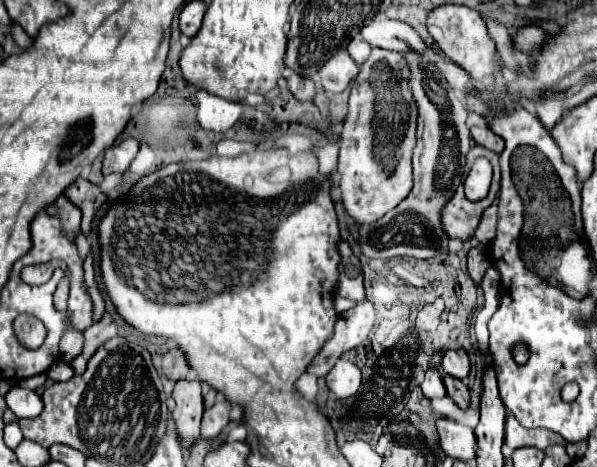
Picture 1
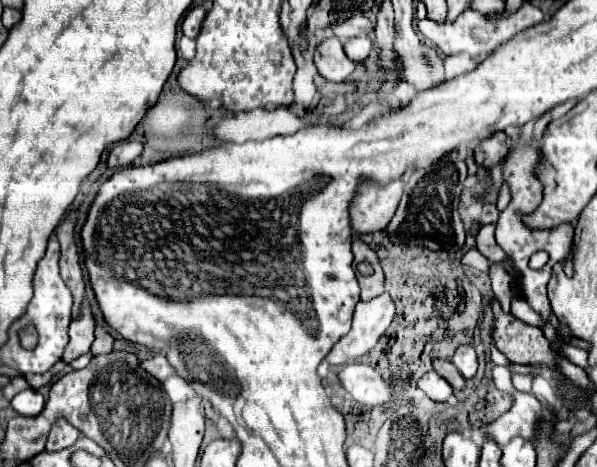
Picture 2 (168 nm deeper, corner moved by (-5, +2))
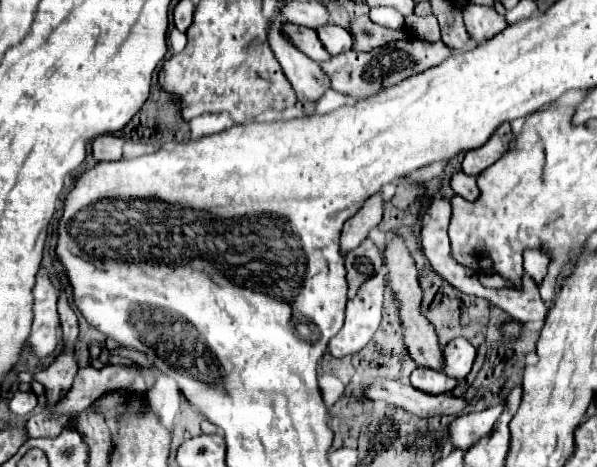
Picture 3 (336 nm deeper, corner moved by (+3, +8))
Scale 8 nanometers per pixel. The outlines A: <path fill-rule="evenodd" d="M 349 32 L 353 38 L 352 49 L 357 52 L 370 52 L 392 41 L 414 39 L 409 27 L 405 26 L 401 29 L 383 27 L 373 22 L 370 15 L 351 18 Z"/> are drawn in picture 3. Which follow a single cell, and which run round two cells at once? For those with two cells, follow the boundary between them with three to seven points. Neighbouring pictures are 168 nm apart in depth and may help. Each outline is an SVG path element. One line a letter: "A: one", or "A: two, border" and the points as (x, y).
A: one

